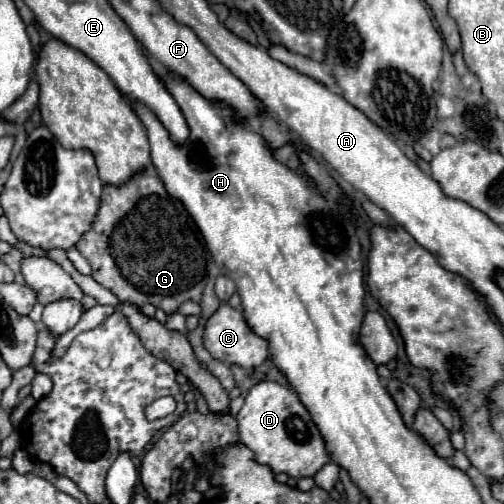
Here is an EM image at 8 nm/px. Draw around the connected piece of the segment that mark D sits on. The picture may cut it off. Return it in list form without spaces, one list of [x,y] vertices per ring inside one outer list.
[[[259,381],[247,391],[245,403],[237,413],[237,423],[239,439],[253,451],[255,461],[267,465],[273,473],[287,473],[297,479],[313,477],[329,463],[323,437],[291,387],[275,381]]]

